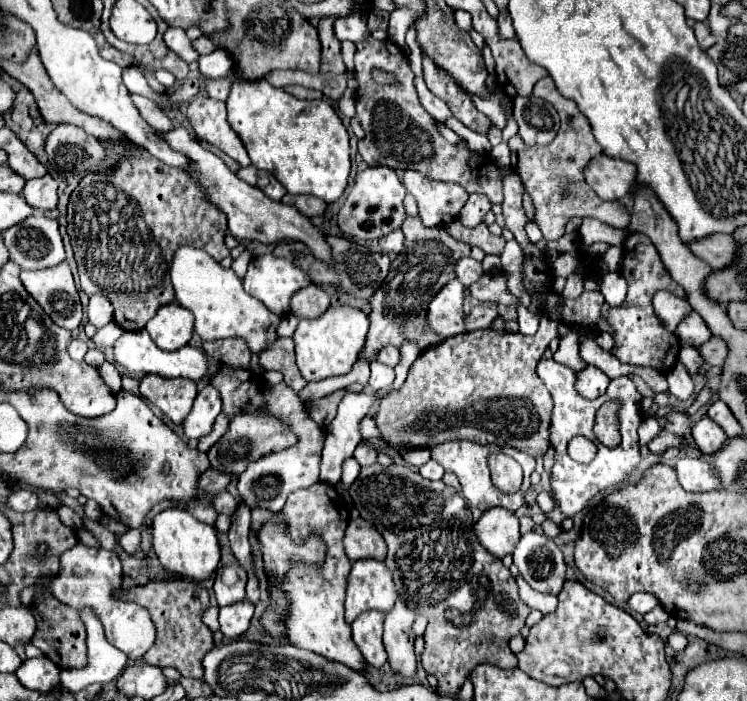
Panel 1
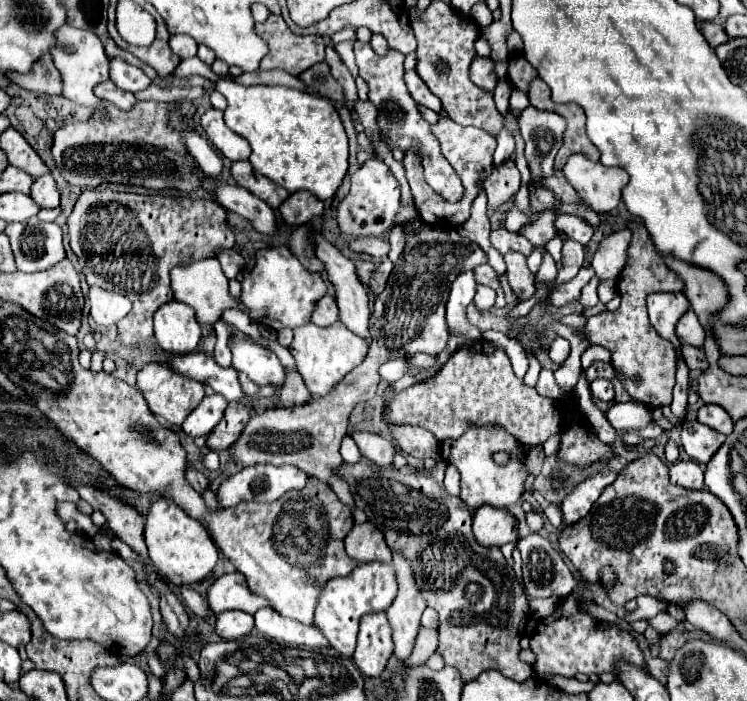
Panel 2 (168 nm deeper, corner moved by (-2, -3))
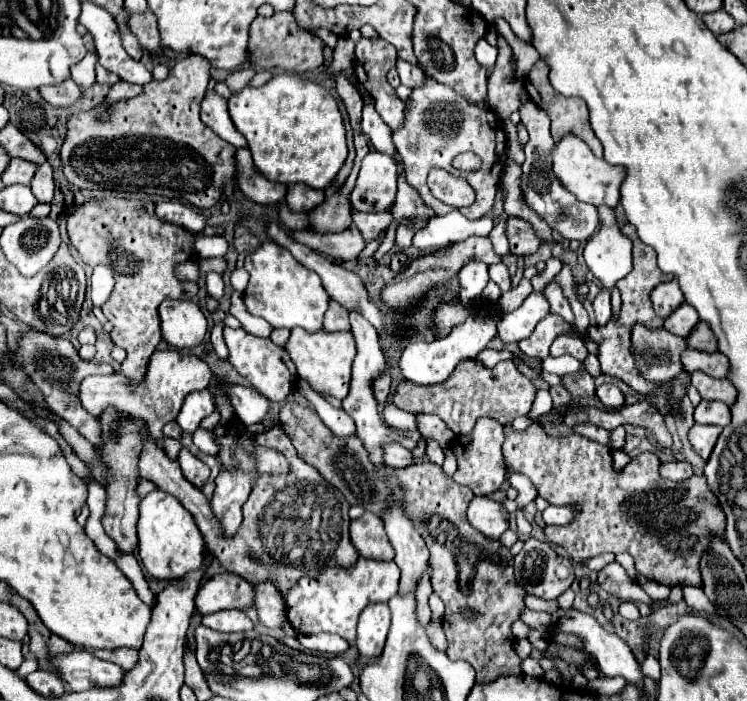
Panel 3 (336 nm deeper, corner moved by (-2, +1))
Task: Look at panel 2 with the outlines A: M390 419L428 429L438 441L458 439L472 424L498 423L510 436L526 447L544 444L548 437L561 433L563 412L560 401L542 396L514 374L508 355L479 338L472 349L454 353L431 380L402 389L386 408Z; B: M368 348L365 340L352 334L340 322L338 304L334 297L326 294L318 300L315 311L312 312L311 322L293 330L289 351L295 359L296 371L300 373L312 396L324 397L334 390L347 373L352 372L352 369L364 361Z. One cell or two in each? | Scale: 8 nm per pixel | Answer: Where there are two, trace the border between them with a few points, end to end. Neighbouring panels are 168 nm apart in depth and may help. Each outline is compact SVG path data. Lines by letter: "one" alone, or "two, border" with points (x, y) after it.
A: one
B: two, border (338, 319), (329, 326), (318, 326), (310, 322)

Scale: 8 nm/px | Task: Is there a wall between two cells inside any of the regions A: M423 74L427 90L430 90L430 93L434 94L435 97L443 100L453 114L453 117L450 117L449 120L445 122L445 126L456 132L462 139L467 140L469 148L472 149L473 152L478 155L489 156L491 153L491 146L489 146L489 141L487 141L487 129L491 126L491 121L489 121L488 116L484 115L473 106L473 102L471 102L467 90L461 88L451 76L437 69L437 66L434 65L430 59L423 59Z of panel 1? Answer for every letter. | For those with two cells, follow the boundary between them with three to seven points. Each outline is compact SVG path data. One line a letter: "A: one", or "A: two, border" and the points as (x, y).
A: two, border (452, 117), (455, 117), (466, 128), (486, 135)

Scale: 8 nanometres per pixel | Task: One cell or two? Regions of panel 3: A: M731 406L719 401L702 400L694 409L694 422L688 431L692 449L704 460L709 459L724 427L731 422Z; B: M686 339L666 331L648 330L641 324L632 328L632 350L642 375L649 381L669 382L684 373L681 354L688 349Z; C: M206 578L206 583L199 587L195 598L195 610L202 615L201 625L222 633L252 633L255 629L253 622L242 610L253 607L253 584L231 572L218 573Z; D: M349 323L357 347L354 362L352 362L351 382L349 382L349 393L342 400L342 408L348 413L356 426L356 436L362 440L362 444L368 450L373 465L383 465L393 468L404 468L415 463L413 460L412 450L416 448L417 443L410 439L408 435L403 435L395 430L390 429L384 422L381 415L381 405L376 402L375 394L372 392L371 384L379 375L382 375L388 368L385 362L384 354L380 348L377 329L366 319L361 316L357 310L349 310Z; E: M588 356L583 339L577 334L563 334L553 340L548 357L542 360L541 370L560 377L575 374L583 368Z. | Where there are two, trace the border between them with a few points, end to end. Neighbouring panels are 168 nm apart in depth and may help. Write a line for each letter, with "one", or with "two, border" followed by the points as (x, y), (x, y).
A: two, border (695, 423), (715, 424), (723, 427)
B: one
C: two, border (241, 610), (230, 608), (202, 616)
D: two, border (410, 451), (399, 442), (394, 440), (388, 441), (382, 446), (382, 460), (384, 463)
E: two, border (548, 355), (554, 357), (560, 354), (569, 354), (582, 362)

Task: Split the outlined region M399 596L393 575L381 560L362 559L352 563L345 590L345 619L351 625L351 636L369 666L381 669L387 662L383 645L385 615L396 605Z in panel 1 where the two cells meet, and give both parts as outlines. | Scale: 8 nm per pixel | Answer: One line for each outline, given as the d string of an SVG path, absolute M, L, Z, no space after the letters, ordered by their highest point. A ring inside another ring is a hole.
M362 559L352 563L345 590L345 619L349 625L367 610L387 614L399 596L393 575L381 560Z
M367 610L351 624L351 636L369 666L381 669L387 662L383 645L383 623L385 614Z

